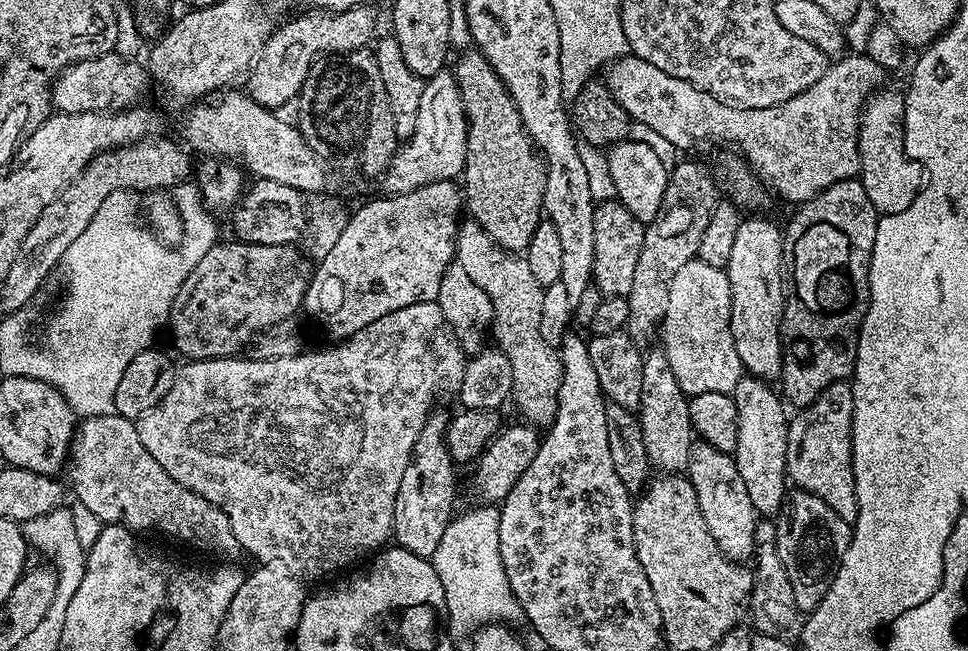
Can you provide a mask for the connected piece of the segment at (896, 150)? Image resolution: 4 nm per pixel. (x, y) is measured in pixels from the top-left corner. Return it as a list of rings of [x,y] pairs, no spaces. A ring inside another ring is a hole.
[[[885,86],[872,93],[860,114],[860,175],[866,198],[877,213],[889,216],[906,210],[926,183],[926,173],[904,149],[904,92]]]

